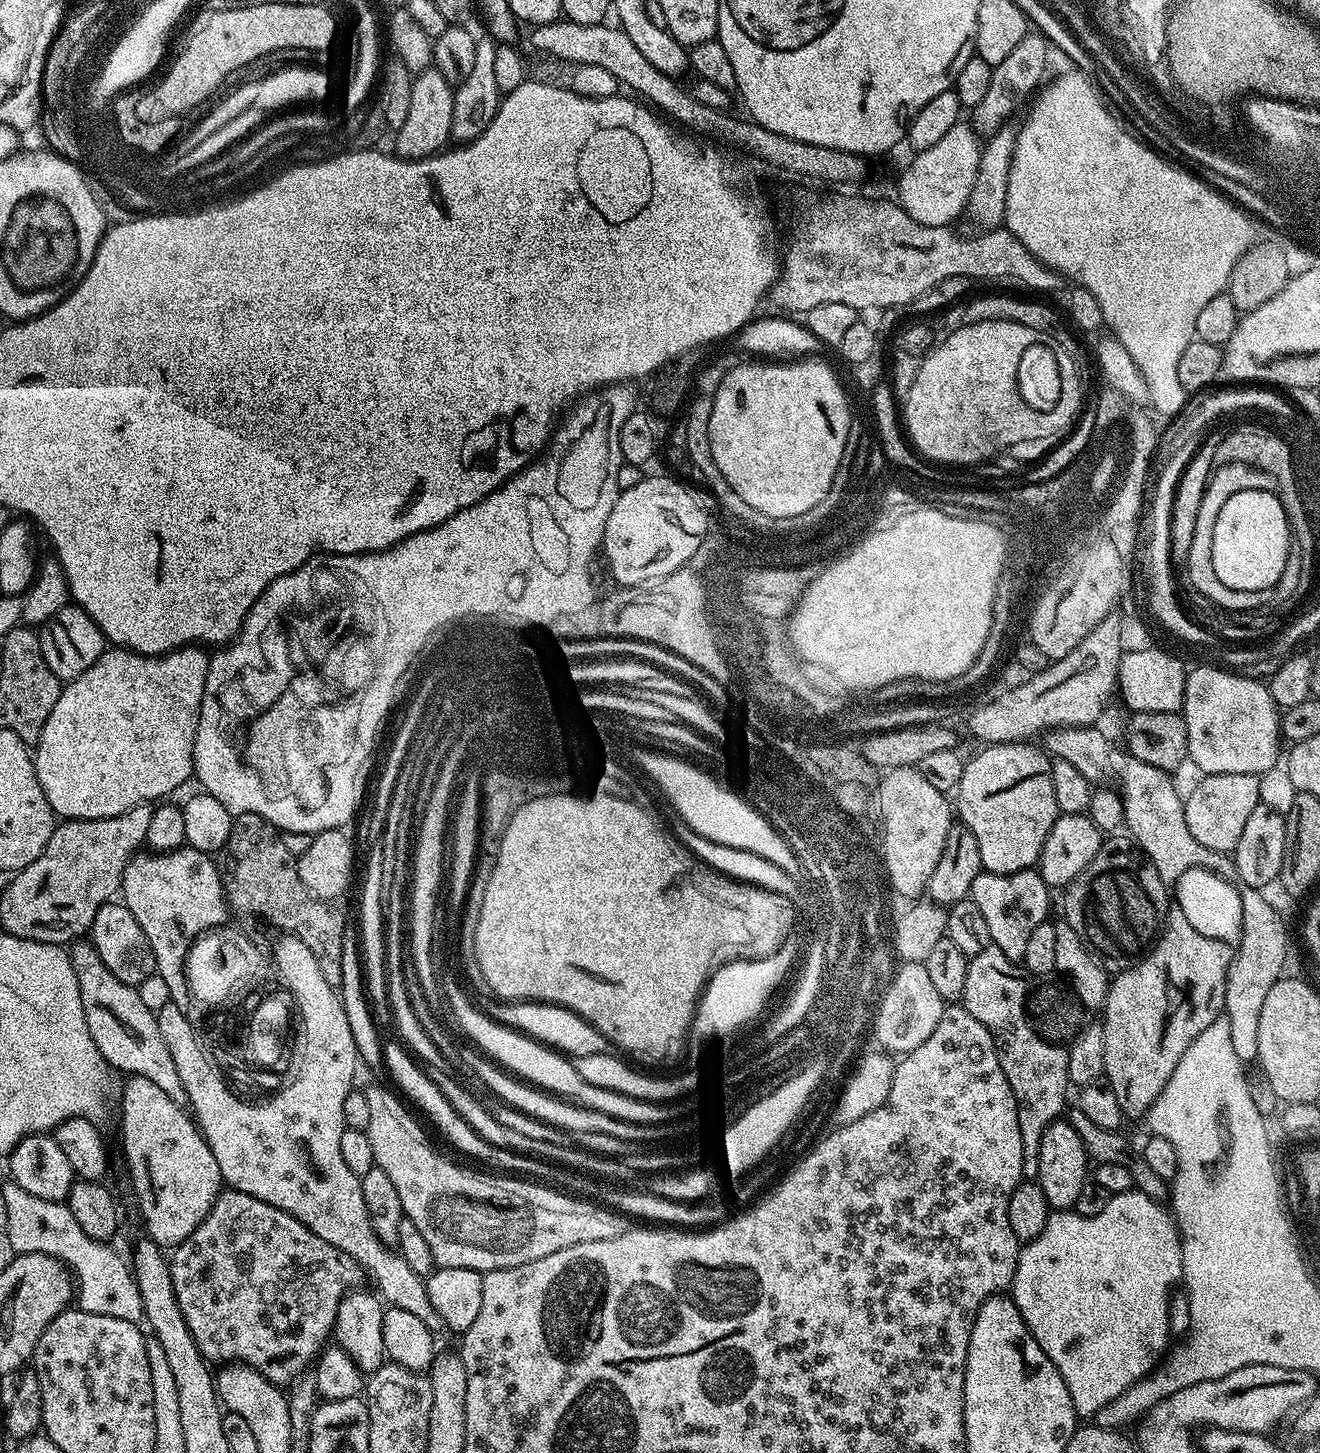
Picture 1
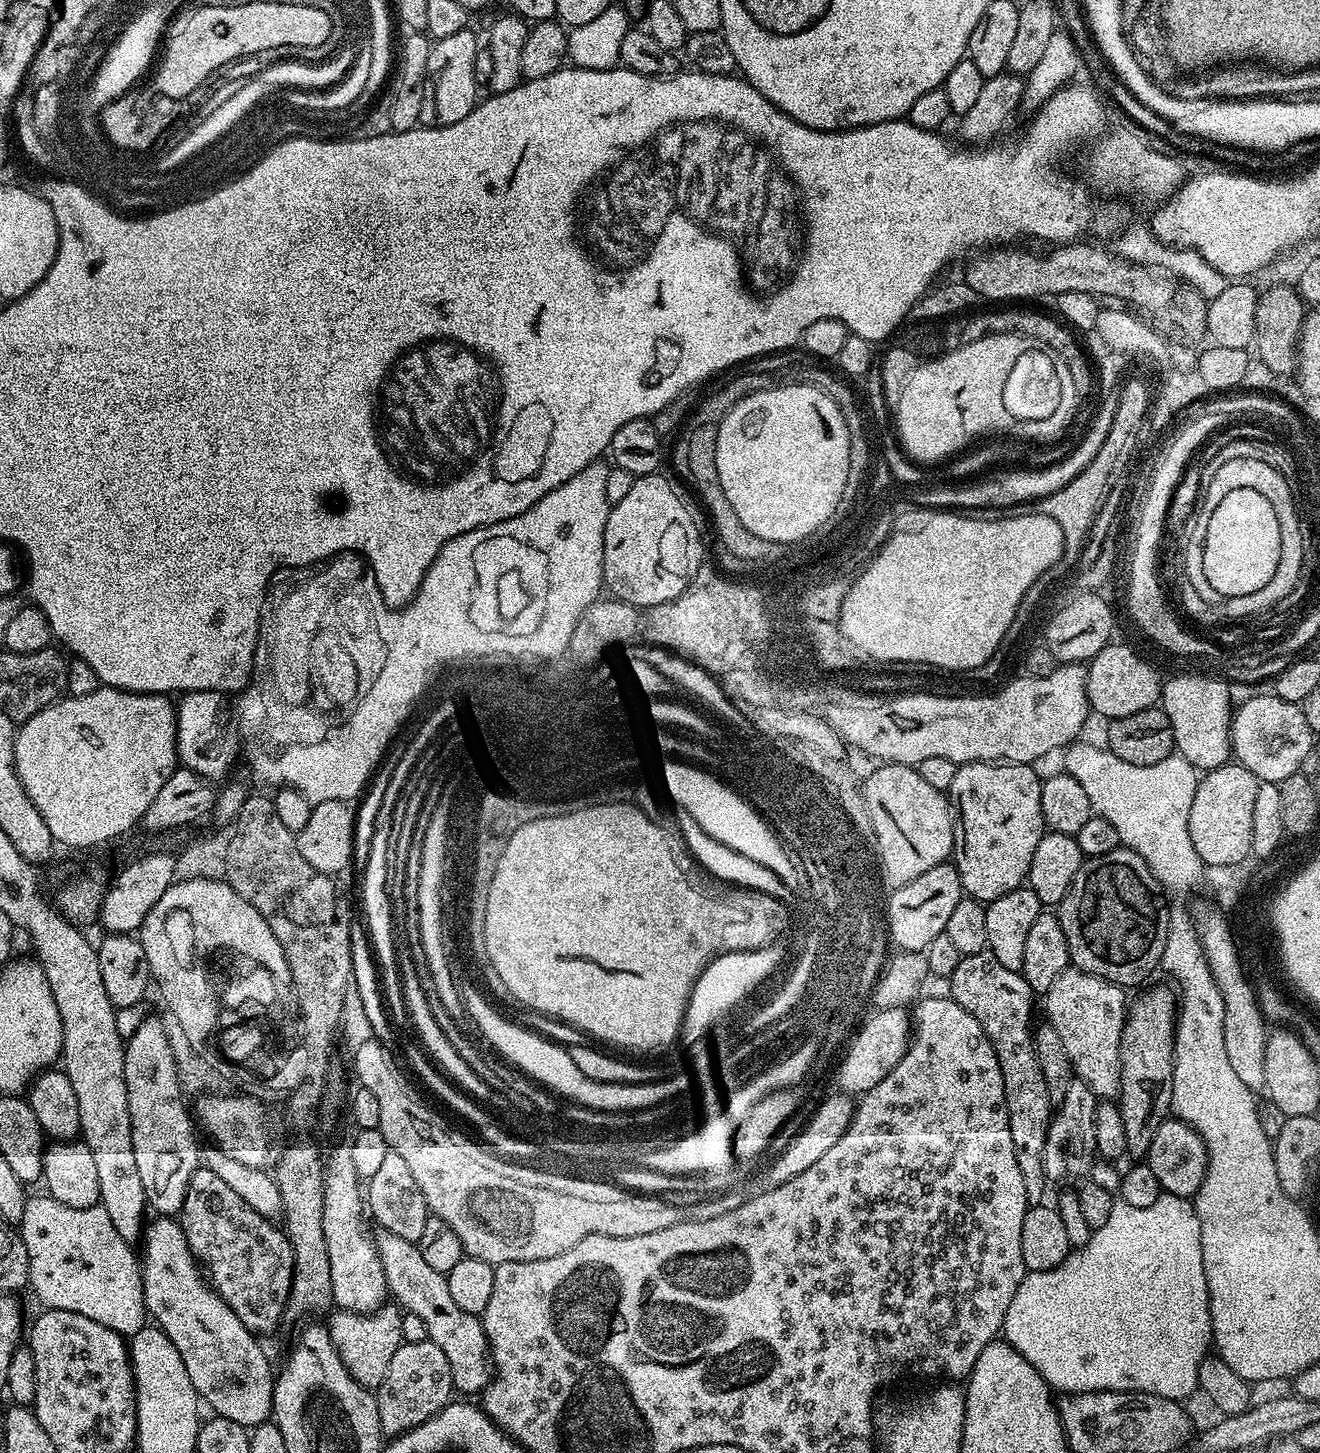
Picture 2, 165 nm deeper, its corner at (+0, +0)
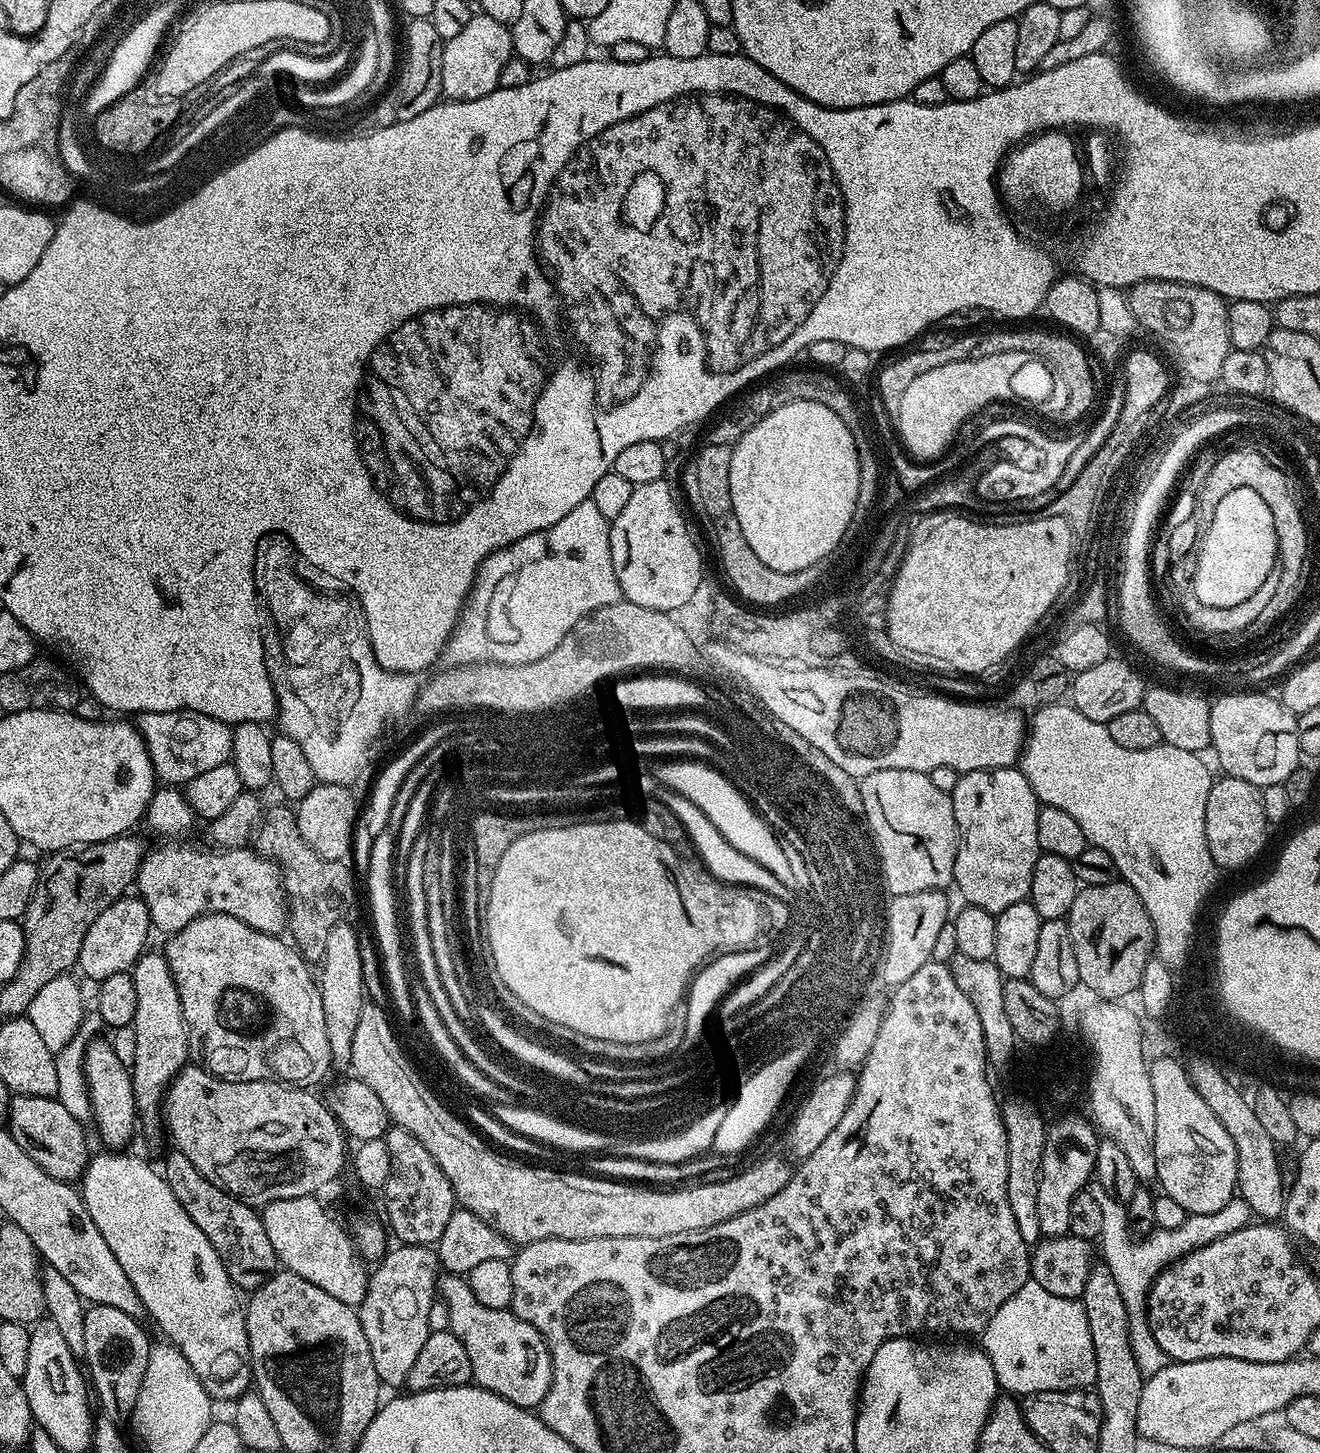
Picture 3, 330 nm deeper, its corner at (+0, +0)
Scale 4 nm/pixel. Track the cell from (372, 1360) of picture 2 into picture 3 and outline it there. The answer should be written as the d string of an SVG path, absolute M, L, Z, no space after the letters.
M400 1244L385 1252L384 1259L379 1261L379 1263L375 1265L375 1268L371 1273L370 1283L366 1290L366 1294L358 1306L360 1321L362 1322L362 1334L366 1334L366 1342L370 1342L370 1358L374 1358L374 1370L378 1370L378 1378L380 1379L381 1385L388 1386L388 1384L401 1384L401 1386L404 1386L407 1385L410 1370L413 1368L414 1362L418 1358L418 1353L422 1351L422 1346L426 1346L426 1338L428 1337L428 1333L431 1332L429 1313L432 1302L436 1300L438 1296L438 1277L442 1272L440 1260L436 1257L435 1251L433 1251L431 1247L422 1244Z

